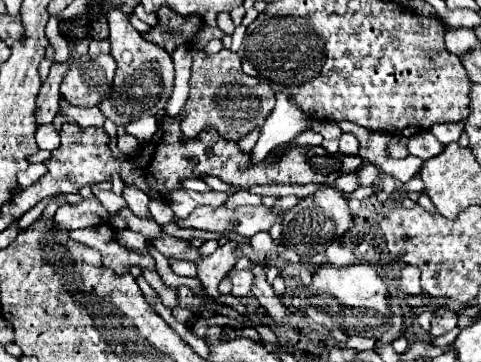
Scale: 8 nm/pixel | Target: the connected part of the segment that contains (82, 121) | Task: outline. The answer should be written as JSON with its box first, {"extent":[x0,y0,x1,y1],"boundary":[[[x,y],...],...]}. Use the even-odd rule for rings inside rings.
{"extent":[62,101,106,127],"boundary":[[[62,101],[62,115],[68,117],[72,123],[76,123],[80,127],[90,127],[90,125],[102,127],[104,121],[106,121],[106,117],[98,106],[91,108],[72,107],[66,101]]]}

